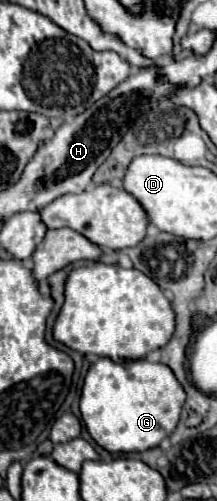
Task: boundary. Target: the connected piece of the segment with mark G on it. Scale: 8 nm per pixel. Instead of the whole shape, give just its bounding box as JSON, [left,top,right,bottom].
[79,358,185,452]

